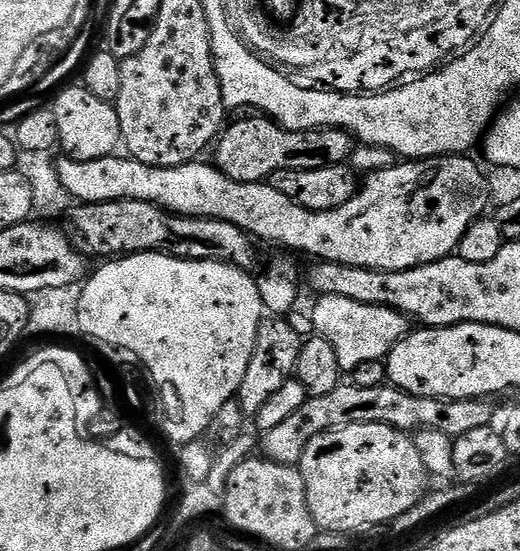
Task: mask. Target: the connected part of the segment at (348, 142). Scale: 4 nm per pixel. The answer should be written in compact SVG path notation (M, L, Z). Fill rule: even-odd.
M263 114L245 116L248 116L245 120L236 120L233 124L231 121L214 144L217 170L234 182L259 184L271 181L278 170L322 170L322 166L348 164L352 151L358 148L351 131L343 128L312 128L309 132L299 132L283 128Z

